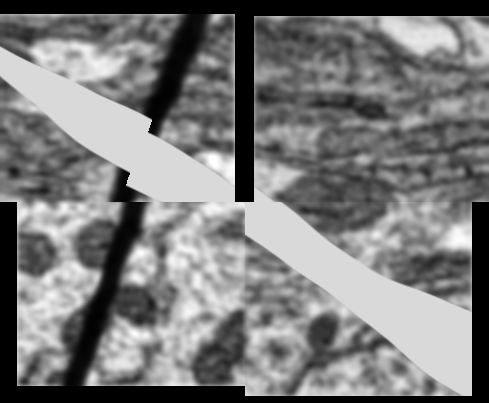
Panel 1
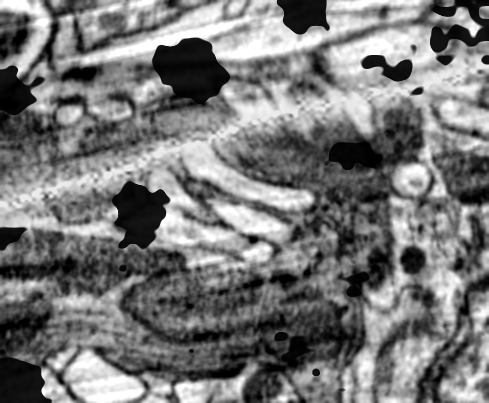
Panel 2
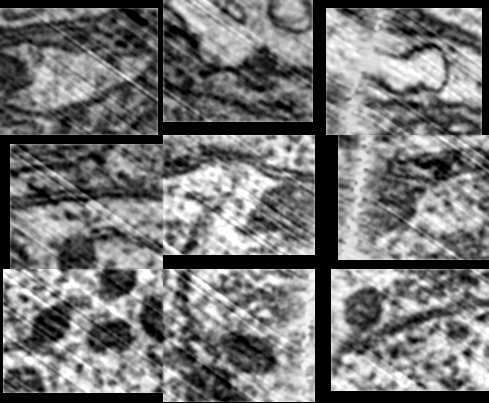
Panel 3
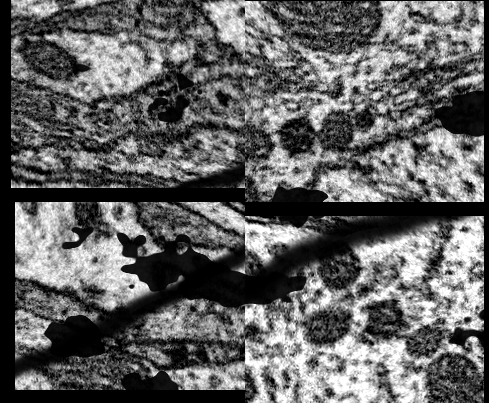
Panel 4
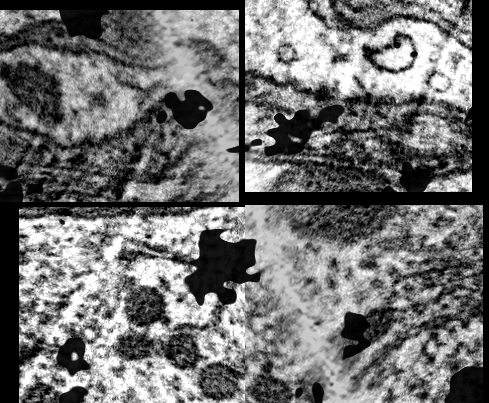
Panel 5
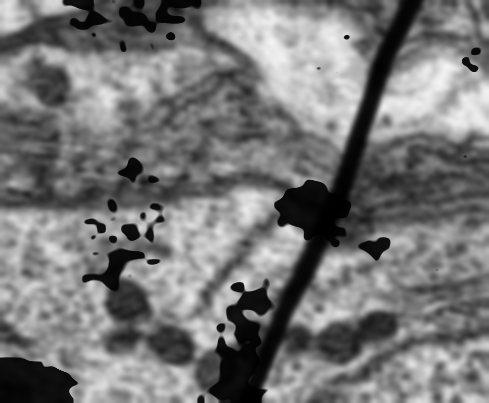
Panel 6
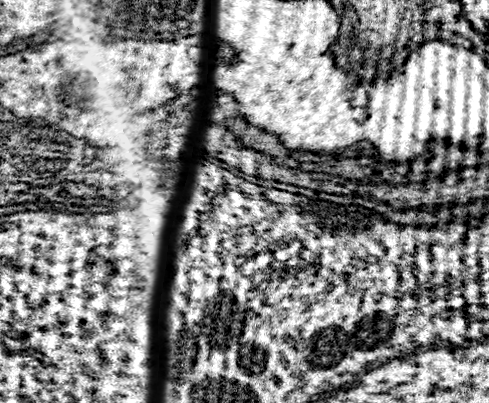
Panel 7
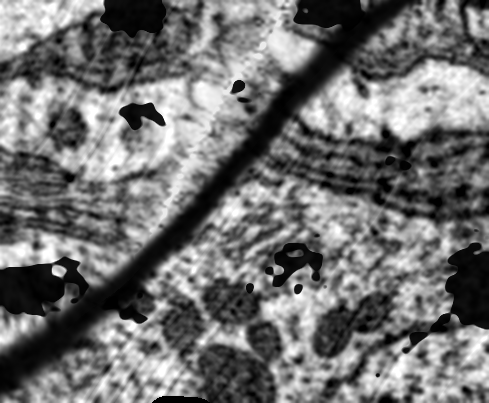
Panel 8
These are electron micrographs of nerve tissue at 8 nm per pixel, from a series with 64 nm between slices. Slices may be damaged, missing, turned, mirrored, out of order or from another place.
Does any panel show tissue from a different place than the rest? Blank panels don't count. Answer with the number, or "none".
2

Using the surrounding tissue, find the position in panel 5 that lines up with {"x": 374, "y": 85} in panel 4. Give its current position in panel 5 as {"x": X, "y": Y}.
{"x": 383, "y": 280}

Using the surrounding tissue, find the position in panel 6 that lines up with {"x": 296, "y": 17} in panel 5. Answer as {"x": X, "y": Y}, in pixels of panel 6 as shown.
{"x": 343, "y": 61}

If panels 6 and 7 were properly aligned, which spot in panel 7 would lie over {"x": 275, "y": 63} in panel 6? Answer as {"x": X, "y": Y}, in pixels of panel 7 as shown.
{"x": 256, "y": 46}

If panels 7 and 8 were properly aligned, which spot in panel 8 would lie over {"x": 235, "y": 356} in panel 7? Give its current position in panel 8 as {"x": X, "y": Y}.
{"x": 242, "y": 328}

